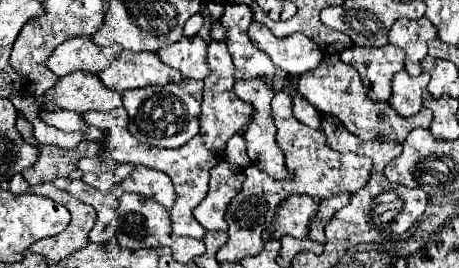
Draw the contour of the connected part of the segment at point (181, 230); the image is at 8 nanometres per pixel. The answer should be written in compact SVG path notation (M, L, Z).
M211 42L207 48L207 64L211 68L205 88L203 88L203 104L201 104L201 116L199 116L199 134L191 138L187 144L175 150L163 150L163 148L153 148L147 144L137 142L127 128L115 128L111 130L107 138L107 150L117 162L131 162L131 164L143 164L147 168L155 168L165 172L177 190L177 200L171 208L171 222L173 222L173 234L179 236L191 236L191 238L203 238L205 228L193 218L193 208L207 196L207 182L209 182L209 170L217 166L219 162L225 160L225 146L227 140L233 134L239 134L245 124L251 120L251 106L247 102L239 102L237 94L233 92L235 84L235 66L231 62L231 54L227 46L221 42Z

